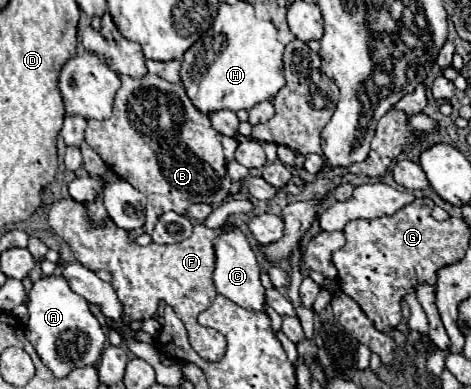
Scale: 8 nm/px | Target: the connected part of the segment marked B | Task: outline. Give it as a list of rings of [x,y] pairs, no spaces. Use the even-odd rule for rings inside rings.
[[[119,74],[119,80],[121,80],[121,88],[115,94],[111,118],[101,120],[101,122],[89,120],[87,130],[85,130],[85,142],[103,158],[103,162],[111,168],[111,172],[115,172],[119,178],[127,180],[133,188],[137,188],[139,192],[143,192],[147,196],[145,226],[139,230],[133,230],[131,238],[137,238],[143,232],[151,234],[157,224],[157,218],[163,212],[173,210],[177,214],[185,214],[187,208],[195,202],[221,204],[229,194],[231,180],[227,176],[227,160],[229,160],[229,156],[235,156],[237,142],[233,138],[225,138],[211,126],[209,118],[191,104],[191,100],[187,98],[181,84],[171,84],[155,74],[147,74],[143,78]],[[161,118],[171,118],[175,128],[177,128],[177,118],[185,118],[179,124],[181,128],[177,130],[179,132],[177,142],[169,142],[167,138],[161,138]]]

